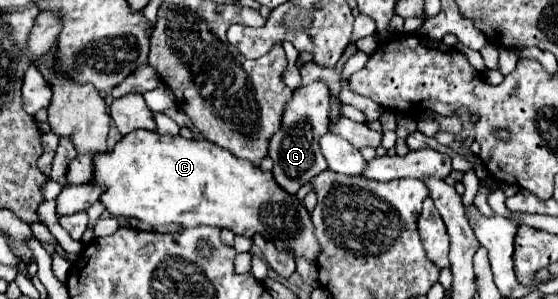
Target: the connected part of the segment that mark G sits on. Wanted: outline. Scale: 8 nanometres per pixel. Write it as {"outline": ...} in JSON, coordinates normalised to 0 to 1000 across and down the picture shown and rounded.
{"outline":[[[563,274],[527,301],[523,328],[509,355],[505,421],[487,448],[480,482],[480,522],[491,535],[487,582],[495,609],[520,649],[530,649],[552,602],[588,562],[570,468],[588,441],[588,368],[591,368],[591,294],[581,274]]]}

